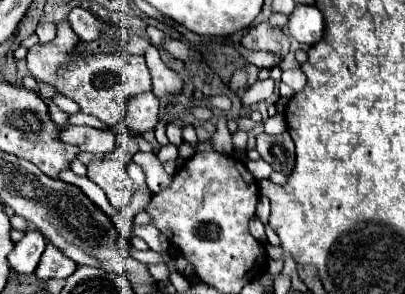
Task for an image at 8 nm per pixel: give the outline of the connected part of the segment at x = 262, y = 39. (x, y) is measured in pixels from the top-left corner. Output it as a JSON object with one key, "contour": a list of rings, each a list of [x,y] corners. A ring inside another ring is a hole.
{"contour":[[[268,22],[252,28],[240,42],[246,50],[266,50],[280,58],[286,58],[290,50],[288,36],[282,34],[282,30],[270,30]]]}

